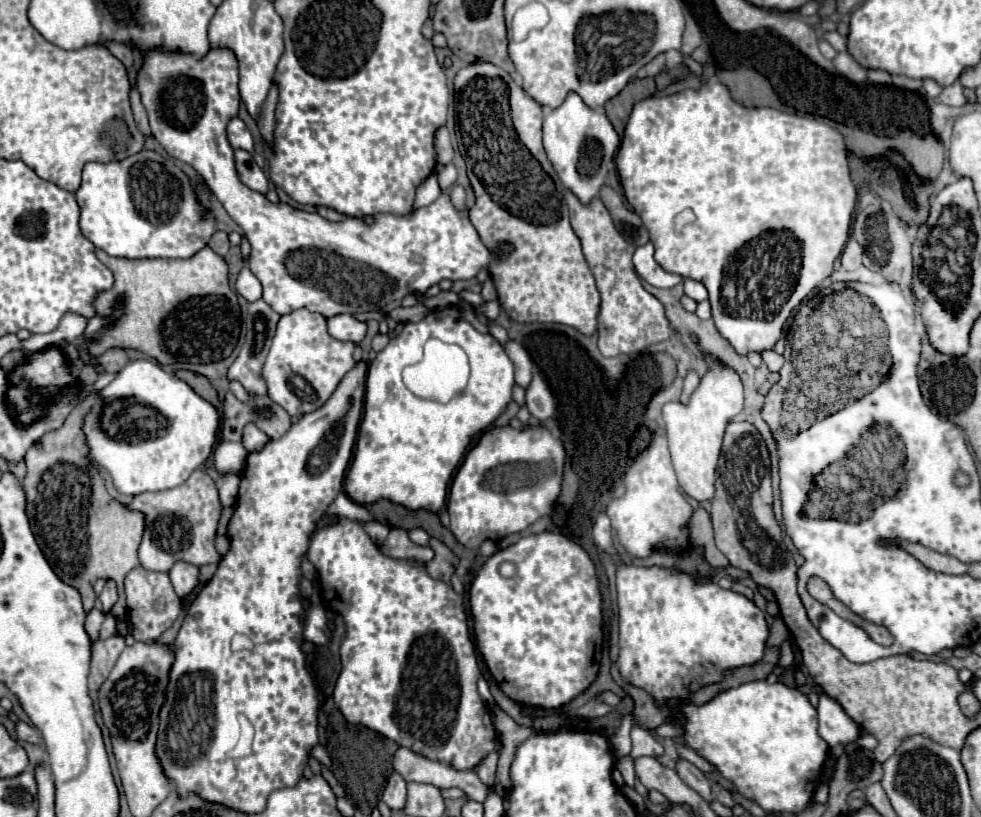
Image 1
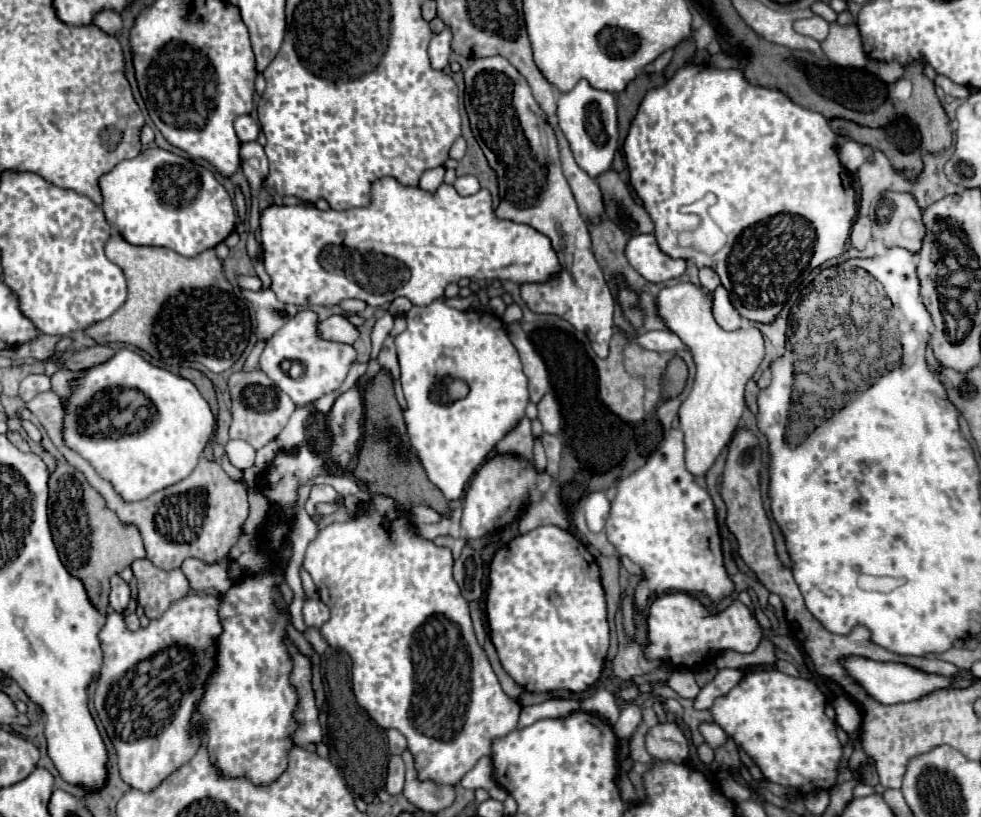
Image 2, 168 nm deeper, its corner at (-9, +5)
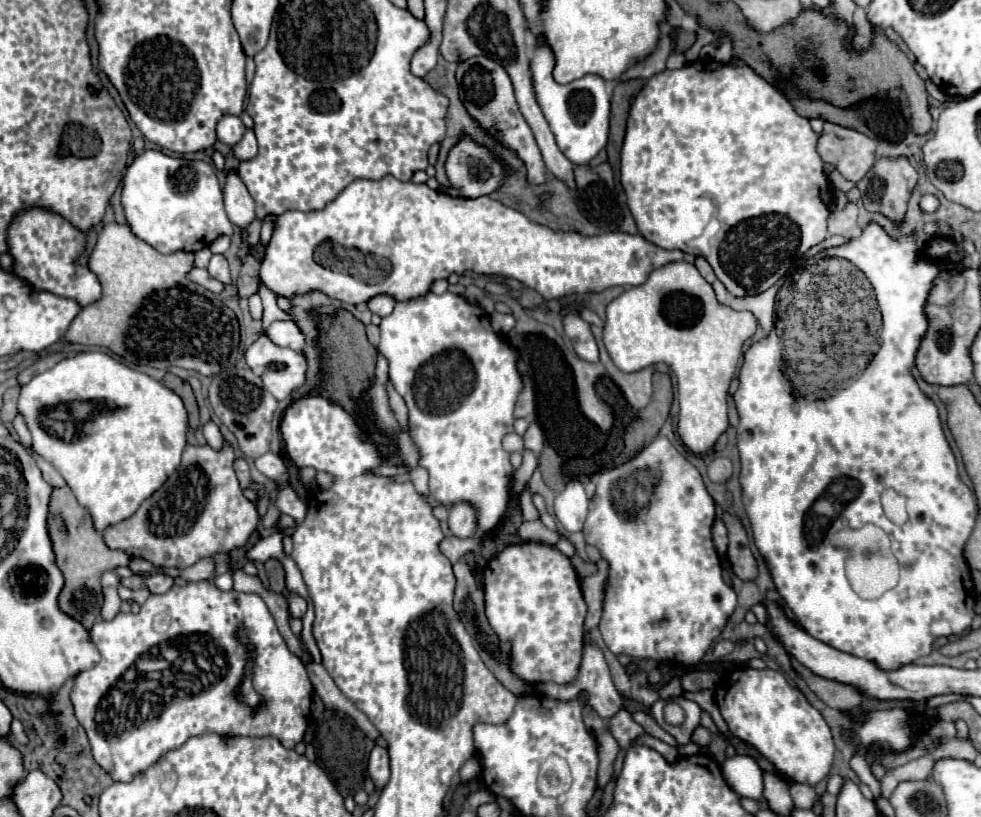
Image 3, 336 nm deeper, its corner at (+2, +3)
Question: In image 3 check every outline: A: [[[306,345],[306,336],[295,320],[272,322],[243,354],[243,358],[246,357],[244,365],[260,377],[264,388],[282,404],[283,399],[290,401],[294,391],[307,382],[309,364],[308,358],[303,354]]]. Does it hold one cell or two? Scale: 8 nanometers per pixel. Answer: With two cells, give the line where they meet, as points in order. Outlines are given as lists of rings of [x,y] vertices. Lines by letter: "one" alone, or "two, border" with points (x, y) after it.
A: two, border (265, 332), (278, 345), (294, 348), (302, 352)

